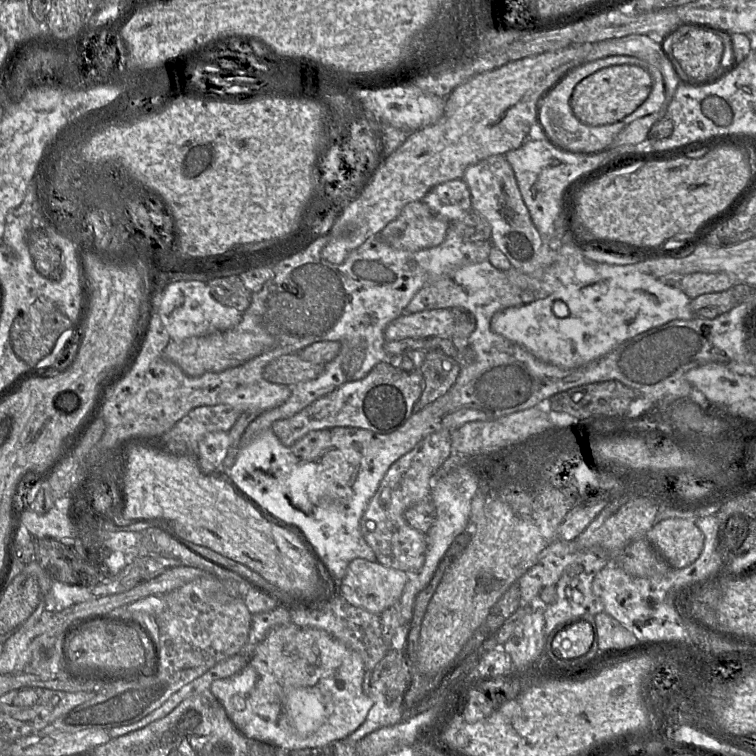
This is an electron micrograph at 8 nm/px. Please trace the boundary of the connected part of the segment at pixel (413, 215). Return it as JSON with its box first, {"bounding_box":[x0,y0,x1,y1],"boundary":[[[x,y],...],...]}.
{"bounding_box":[380,200,450,251],"boundary":[[[422,200],[414,201],[406,204],[398,217],[382,229],[380,235],[393,248],[418,251],[439,245],[450,224]]]}

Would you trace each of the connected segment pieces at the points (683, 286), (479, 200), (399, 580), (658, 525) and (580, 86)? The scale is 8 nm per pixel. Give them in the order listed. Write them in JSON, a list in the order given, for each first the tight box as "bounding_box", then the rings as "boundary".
[{"bounding_box":[680,273,736,299],"boundary":[[[692,273],[681,278],[680,289],[690,299],[727,291],[736,281],[724,273]]]},{"bounding_box":[462,155,557,274],"boundary":[[[493,155],[471,165],[462,179],[470,191],[472,209],[484,216],[491,226],[493,247],[502,251],[513,268],[533,274],[555,262],[557,251],[547,243],[533,224],[513,169],[504,155]]]},{"bounding_box":[339,558,410,614],"boundary":[[[356,558],[350,562],[344,576],[340,578],[339,595],[354,606],[381,614],[399,602],[409,577],[410,574],[403,570],[384,565],[378,561]]]},{"bounding_box":[645,518,704,568],"boundary":[[[667,518],[656,522],[645,538],[672,568],[695,562],[703,549],[704,535],[693,520]]]},{"bounding_box":[570,65,650,126],"boundary":[[[617,65],[601,69],[581,80],[573,90],[570,106],[574,115],[589,126],[603,126],[621,121],[633,113],[649,96],[650,74],[634,65]]]}]

